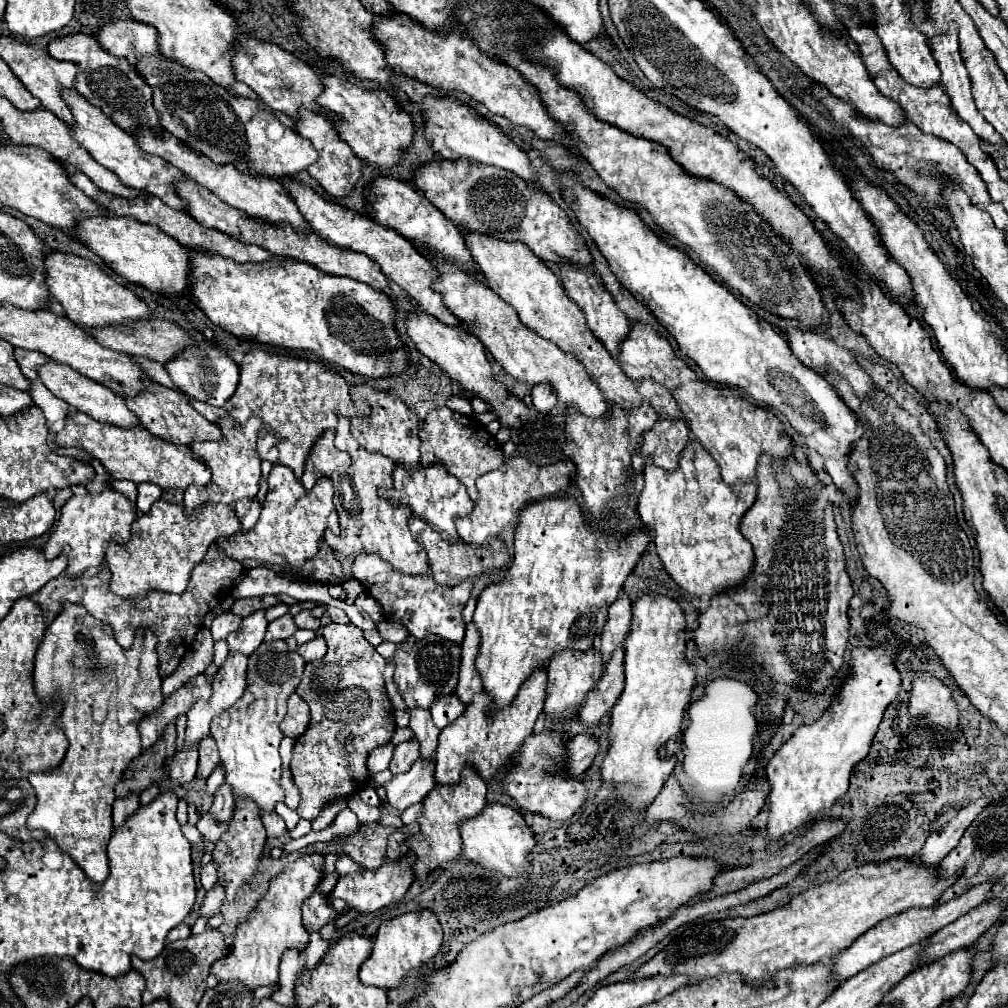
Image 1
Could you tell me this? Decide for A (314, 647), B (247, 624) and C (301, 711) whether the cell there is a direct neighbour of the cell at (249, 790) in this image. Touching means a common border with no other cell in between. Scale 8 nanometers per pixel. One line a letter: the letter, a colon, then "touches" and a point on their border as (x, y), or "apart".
A: touches (301, 657)
B: touches (256, 649)
C: touches (286, 714)

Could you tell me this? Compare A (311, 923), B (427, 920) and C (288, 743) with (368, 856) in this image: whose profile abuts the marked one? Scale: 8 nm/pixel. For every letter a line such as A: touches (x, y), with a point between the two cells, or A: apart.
A: apart
B: apart
C: apart

